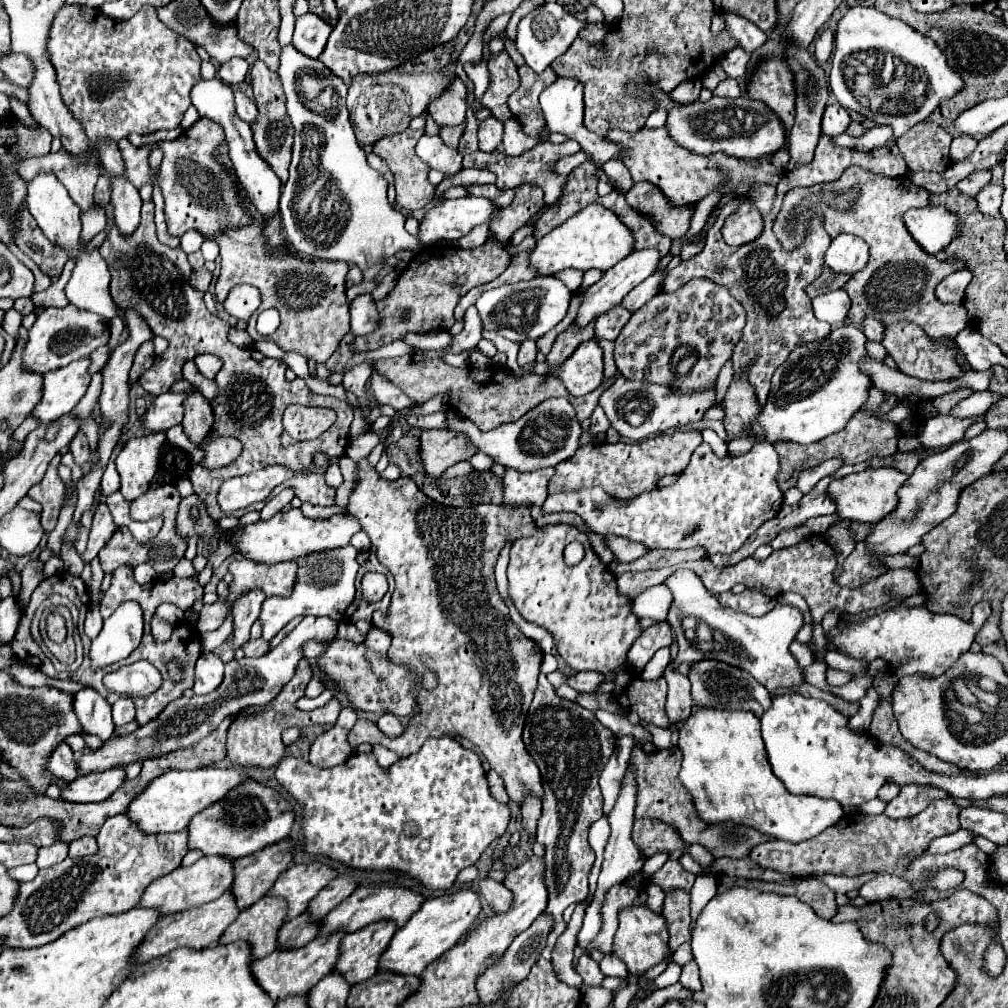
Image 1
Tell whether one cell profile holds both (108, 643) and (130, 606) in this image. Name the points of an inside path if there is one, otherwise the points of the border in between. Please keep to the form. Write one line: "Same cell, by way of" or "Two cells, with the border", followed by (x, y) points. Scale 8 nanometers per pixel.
Same cell, by way of (122, 625)

